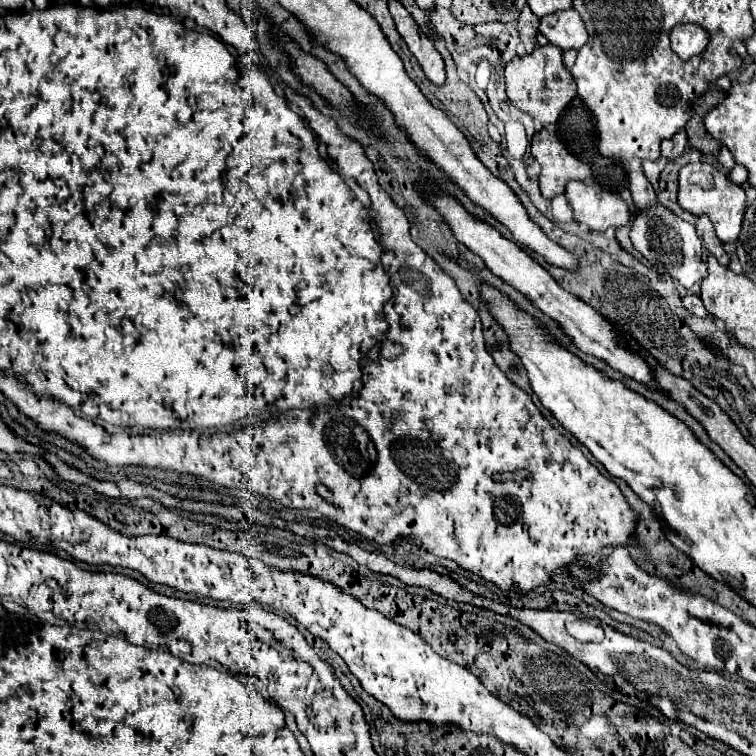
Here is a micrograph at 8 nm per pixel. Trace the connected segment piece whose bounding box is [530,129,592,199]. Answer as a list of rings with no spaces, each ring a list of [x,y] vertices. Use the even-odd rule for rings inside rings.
[[[540,129],[530,143],[532,157],[540,165],[540,191],[546,199],[564,193],[568,181],[584,181],[592,175],[590,167],[570,155],[560,139],[546,129]]]

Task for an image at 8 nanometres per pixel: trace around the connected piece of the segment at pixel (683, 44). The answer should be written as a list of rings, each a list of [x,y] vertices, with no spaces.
[[[676,25],[670,31],[670,41],[680,57],[700,55],[708,45],[708,31],[700,25]]]

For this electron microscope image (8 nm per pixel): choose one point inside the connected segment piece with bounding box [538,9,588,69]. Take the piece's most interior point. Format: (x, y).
(566, 30)

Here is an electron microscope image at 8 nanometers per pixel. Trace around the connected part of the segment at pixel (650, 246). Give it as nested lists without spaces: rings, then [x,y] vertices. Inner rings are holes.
[[[654,203],[652,207],[638,209],[632,231],[630,231],[630,241],[636,251],[640,251],[648,263],[658,271],[658,273],[668,273],[672,279],[676,279],[680,285],[686,289],[692,289],[696,283],[704,279],[706,273],[706,263],[702,261],[702,243],[700,237],[696,235],[694,225],[682,221],[678,215],[674,215],[668,207],[662,203]]]

